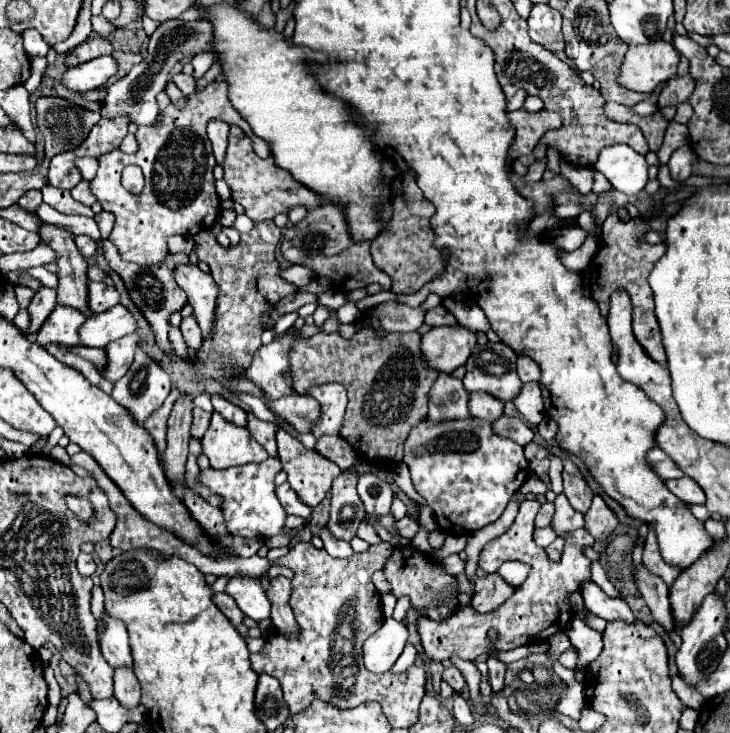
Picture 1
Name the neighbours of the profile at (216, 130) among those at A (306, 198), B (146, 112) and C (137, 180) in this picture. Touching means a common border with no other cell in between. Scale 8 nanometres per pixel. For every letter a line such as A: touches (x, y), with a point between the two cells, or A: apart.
A: touches (227, 145)
B: apart
C: apart

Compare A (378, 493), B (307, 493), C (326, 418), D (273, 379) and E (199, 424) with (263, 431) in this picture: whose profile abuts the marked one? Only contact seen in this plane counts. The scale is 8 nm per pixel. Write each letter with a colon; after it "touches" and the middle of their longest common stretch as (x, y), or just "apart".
A: apart
B: touches (276, 442)
C: apart
D: apart
E: apart

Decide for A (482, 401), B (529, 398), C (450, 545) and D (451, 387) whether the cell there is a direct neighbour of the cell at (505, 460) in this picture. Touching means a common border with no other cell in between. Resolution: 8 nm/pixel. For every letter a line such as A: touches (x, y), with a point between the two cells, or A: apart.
A: touches (482, 418)
B: apart
C: touches (456, 533)
D: touches (447, 420)

